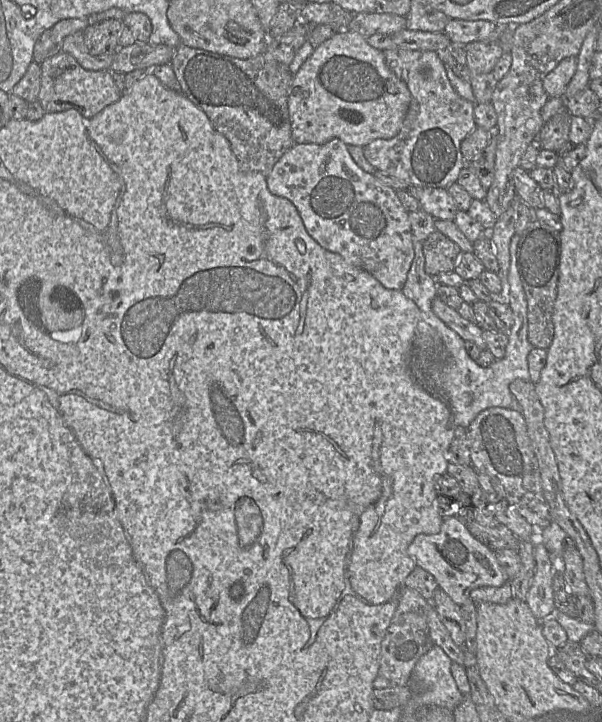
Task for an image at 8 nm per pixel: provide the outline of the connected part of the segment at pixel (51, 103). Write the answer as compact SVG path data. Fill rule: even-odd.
M64 51L45 59L40 65L42 74L38 101L48 113L75 109L85 118L93 118L122 95L110 70L86 70Z

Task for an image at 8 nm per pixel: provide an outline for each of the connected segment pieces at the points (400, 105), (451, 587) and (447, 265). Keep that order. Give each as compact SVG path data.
M339 30L314 49L293 77L288 93L292 139L295 144L324 144L339 138L347 145L361 147L375 139L391 139L399 133L410 102L407 85L389 69L383 51L370 46L357 32Z
M456 517L443 518L437 534L416 535L407 552L416 566L428 571L439 587L459 606L470 598L473 589L486 586L500 587L509 580L494 552L476 539Z
M435 230L423 241L422 246L427 274L436 277L454 271L462 251L451 239Z

